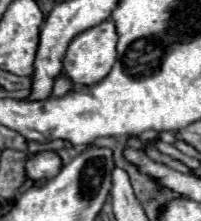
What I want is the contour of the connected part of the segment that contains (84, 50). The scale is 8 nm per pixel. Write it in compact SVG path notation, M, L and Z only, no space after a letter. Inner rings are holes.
M114 20L84 30L68 46L64 74L78 86L100 82L116 62L116 42L118 34Z

